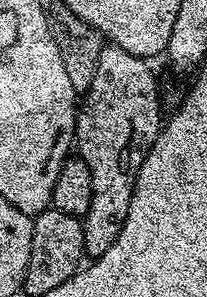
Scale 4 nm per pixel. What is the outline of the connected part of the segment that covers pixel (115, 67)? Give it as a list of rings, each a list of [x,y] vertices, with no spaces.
[[[103,46],[101,57],[97,57],[97,73],[93,73],[93,81],[82,96],[81,106],[75,117],[73,143],[77,148],[78,158],[89,165],[89,177],[93,177],[93,201],[89,201],[89,213],[81,219],[83,249],[91,257],[103,255],[105,249],[109,249],[109,245],[117,241],[117,233],[121,233],[121,225],[125,225],[125,217],[129,213],[129,201],[133,197],[133,185],[137,181],[141,161],[145,161],[147,150],[159,136],[159,87],[155,84],[151,66],[148,60],[133,53],[125,53],[125,49]]]

